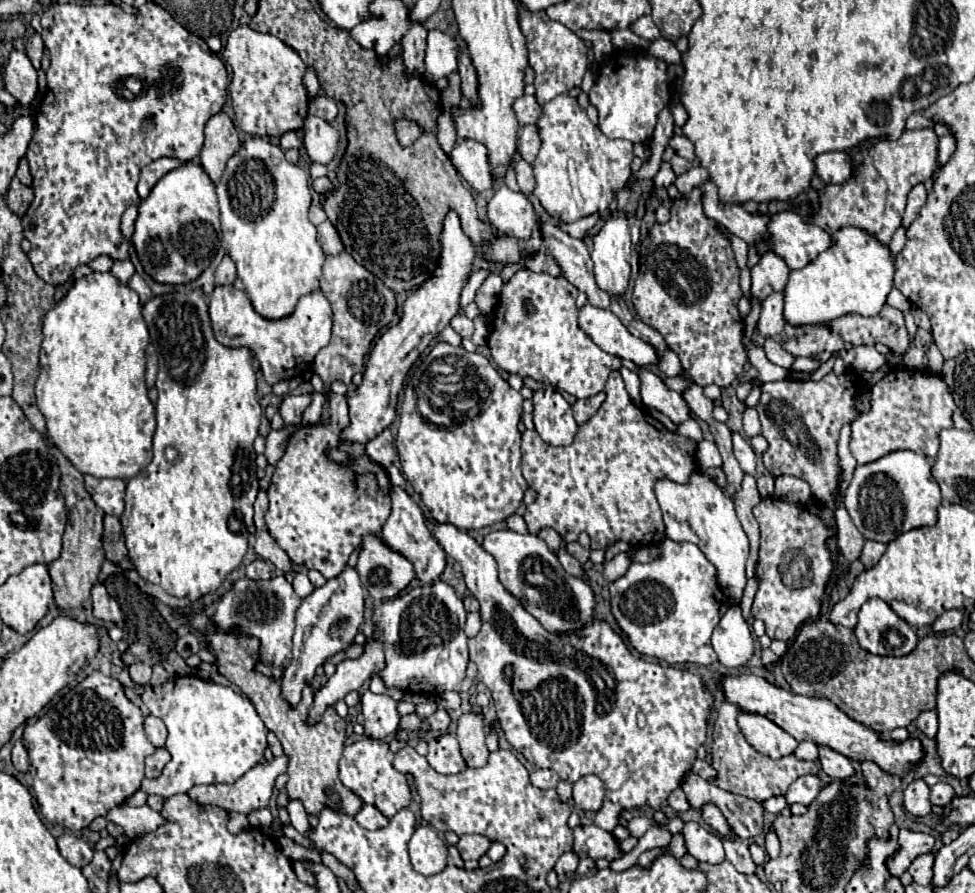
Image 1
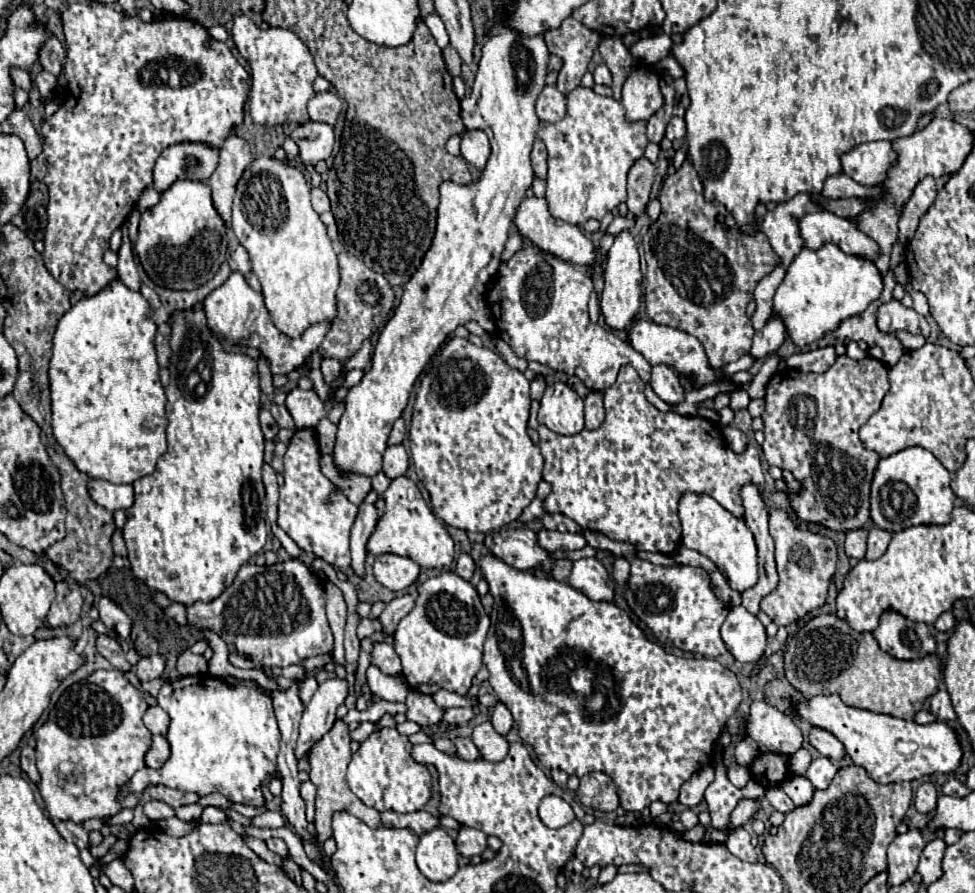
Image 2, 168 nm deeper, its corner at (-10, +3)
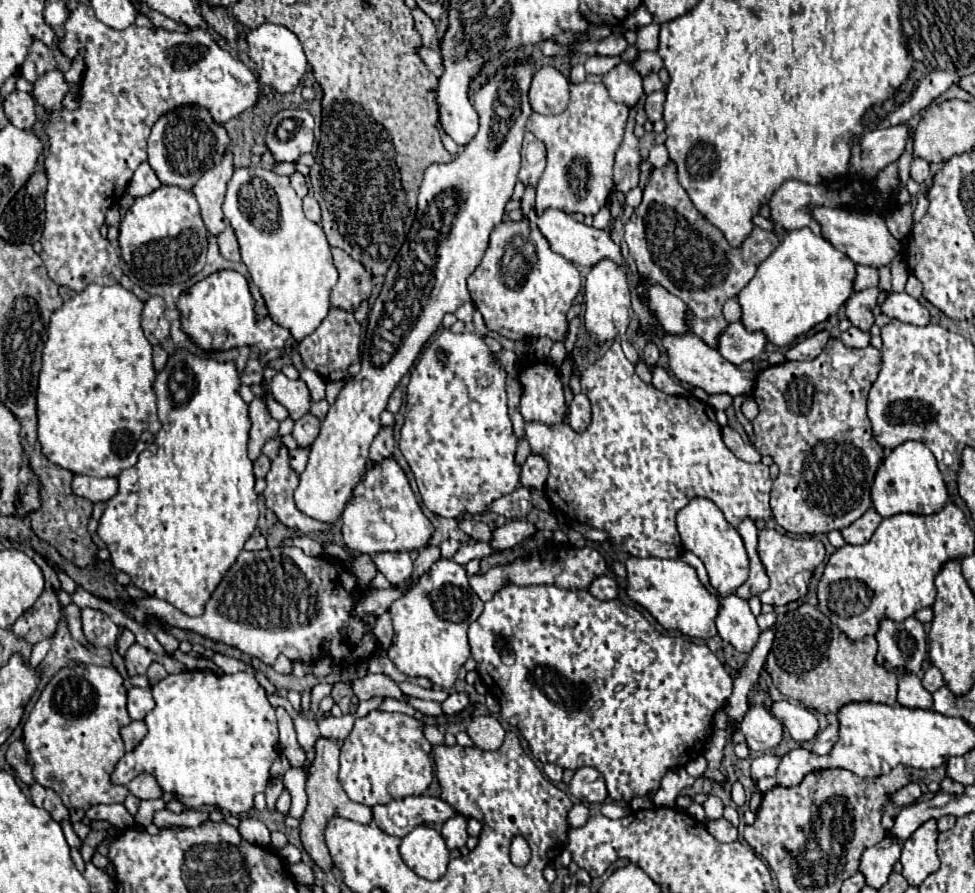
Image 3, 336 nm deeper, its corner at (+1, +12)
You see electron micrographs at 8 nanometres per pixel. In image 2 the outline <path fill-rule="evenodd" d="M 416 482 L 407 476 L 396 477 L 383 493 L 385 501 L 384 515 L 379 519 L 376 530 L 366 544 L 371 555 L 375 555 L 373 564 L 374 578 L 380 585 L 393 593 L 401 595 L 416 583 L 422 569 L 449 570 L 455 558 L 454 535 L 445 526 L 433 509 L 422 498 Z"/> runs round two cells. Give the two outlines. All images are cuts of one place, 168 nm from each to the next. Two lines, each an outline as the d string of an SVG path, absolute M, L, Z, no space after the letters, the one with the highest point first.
M407 476L396 477L391 480L390 486L383 493L385 501L384 515L379 519L376 530L372 533L366 544L371 555L383 555L383 553L394 553L404 557L410 557L422 569L443 571L449 570L455 558L454 535L450 537L450 529L445 526L433 509L422 498L420 489L416 482Z
M383 553L374 558L373 574L380 585L401 595L416 583L421 568L410 557Z

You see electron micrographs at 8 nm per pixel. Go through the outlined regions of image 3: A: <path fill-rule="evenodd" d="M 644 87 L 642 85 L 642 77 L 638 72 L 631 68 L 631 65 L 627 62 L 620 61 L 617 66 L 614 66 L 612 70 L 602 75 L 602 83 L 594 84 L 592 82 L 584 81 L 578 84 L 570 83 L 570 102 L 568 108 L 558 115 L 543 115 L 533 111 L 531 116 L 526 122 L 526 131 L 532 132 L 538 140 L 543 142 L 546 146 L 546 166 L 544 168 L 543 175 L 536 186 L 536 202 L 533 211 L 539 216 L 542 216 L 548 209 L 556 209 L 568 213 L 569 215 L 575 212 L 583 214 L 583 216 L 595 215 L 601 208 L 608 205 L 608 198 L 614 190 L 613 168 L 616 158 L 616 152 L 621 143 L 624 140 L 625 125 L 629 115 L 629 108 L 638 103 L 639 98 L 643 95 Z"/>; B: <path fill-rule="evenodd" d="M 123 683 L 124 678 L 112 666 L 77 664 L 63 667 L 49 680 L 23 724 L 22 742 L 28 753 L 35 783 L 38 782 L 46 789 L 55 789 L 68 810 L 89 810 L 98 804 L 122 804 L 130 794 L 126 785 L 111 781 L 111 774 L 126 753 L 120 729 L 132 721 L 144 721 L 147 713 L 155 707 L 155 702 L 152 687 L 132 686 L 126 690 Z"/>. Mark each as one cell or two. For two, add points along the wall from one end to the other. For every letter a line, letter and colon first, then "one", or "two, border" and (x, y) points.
A: two, border (602, 82), (612, 99), (625, 103), (629, 107)
B: two, border (128, 690), (126, 692), (125, 706), (131, 721)

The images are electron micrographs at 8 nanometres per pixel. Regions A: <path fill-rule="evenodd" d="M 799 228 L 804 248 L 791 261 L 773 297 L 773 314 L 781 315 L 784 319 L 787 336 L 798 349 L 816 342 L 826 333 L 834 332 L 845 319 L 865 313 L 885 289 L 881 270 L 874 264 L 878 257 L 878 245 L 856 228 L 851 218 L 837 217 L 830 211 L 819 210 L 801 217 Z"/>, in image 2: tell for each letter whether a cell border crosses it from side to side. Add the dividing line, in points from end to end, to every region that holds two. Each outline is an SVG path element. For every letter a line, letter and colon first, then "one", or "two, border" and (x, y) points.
A: two, border (804, 248), (815, 250), (826, 242), (833, 242), (846, 253), (858, 254), (873, 260)

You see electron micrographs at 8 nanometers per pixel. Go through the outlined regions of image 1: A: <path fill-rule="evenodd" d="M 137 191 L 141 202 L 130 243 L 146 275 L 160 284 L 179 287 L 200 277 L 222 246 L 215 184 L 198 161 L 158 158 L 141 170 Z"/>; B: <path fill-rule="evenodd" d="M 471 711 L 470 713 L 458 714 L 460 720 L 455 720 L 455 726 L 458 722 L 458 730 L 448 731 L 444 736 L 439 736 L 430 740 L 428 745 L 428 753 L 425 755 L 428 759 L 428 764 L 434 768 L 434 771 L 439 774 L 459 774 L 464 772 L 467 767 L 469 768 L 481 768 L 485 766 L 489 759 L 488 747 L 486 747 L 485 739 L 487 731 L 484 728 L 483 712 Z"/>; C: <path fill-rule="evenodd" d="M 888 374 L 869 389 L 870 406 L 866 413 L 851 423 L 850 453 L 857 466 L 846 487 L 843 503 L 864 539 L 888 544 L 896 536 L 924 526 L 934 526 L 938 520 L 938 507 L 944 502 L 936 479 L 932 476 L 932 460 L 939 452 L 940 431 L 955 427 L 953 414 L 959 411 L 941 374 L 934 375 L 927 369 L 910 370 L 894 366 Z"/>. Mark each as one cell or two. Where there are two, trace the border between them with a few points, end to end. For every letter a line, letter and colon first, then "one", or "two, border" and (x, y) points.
A: two, border (183, 163), (168, 171), (151, 188), (145, 198), (141, 200)
B: two, border (453, 731), (461, 756), (467, 766)
C: two, border (931, 460), (909, 449), (897, 449), (882, 455), (874, 461), (857, 465)

